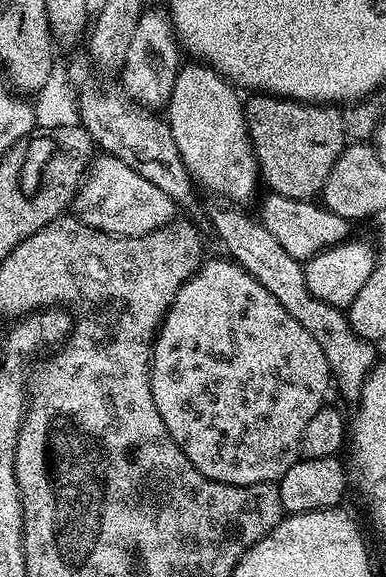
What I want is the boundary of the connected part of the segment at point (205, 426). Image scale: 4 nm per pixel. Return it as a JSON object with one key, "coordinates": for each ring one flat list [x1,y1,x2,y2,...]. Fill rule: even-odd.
{"coordinates":[[232,259,225,261,206,260,201,268,191,279,179,287,175,299,169,304,169,309,165,312,165,318,161,320,161,327,157,331,157,336,153,338,153,352,149,359,149,378,151,379,151,395,155,399,155,407,175,443,191,459,191,463,207,479,215,479,219,483,228,485,254,485,264,481,278,482,283,475,287,475,289,468,301,457,301,440,303,431,307,427,307,422,311,420,311,415,319,411,321,406,326,404,325,392,331,389,331,374,327,355,323,355,323,347,315,343,315,335,299,323,299,319,291,319,287,311,283,311,283,303,263,287,251,276,242,265,238,265]]}

